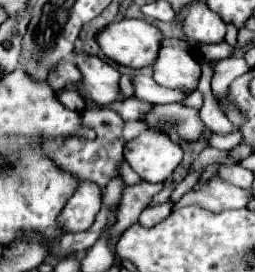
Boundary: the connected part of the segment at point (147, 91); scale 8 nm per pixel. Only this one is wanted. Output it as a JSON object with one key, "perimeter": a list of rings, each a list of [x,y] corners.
{"perimeter":[[[137,74],[133,76],[133,84],[135,84],[135,96],[151,102],[151,104],[167,104],[167,102],[183,102],[187,100],[187,92],[183,90],[167,90],[159,84],[155,84],[155,80],[151,76],[145,74]]]}

